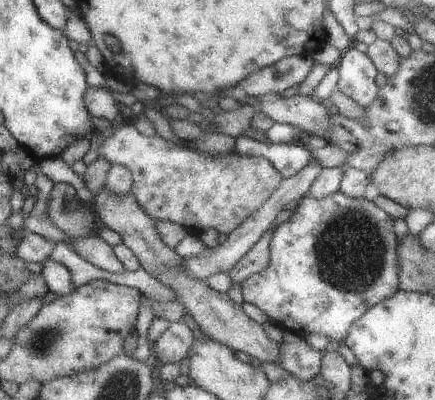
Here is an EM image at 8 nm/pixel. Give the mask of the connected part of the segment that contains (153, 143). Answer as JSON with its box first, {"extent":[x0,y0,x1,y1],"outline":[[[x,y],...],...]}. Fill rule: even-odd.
{"extent":[96,125,283,235],"outline":[[[123,125],[106,137],[96,150],[97,158],[107,160],[112,165],[125,166],[131,172],[129,193],[136,199],[142,210],[153,220],[166,220],[182,225],[190,233],[197,235],[208,229],[227,235],[242,224],[272,194],[283,178],[281,174],[262,157],[239,155],[233,150],[222,157],[204,156],[184,146],[177,146],[159,135],[140,135],[133,125]]]}

